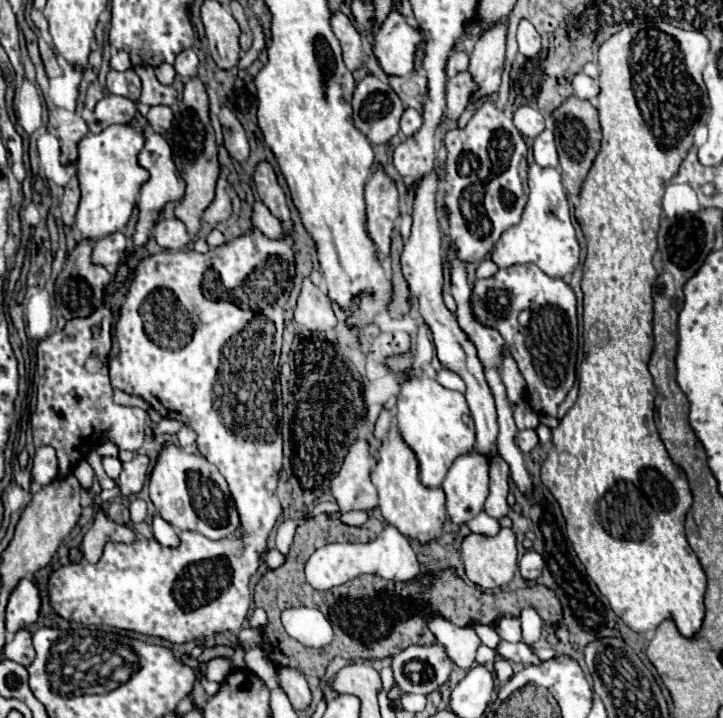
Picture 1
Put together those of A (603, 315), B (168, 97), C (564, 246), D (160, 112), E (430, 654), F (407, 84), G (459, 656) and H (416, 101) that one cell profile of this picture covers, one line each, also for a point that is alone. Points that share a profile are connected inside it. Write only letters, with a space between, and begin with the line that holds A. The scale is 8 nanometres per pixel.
A
B
C
D
E
F H
G

